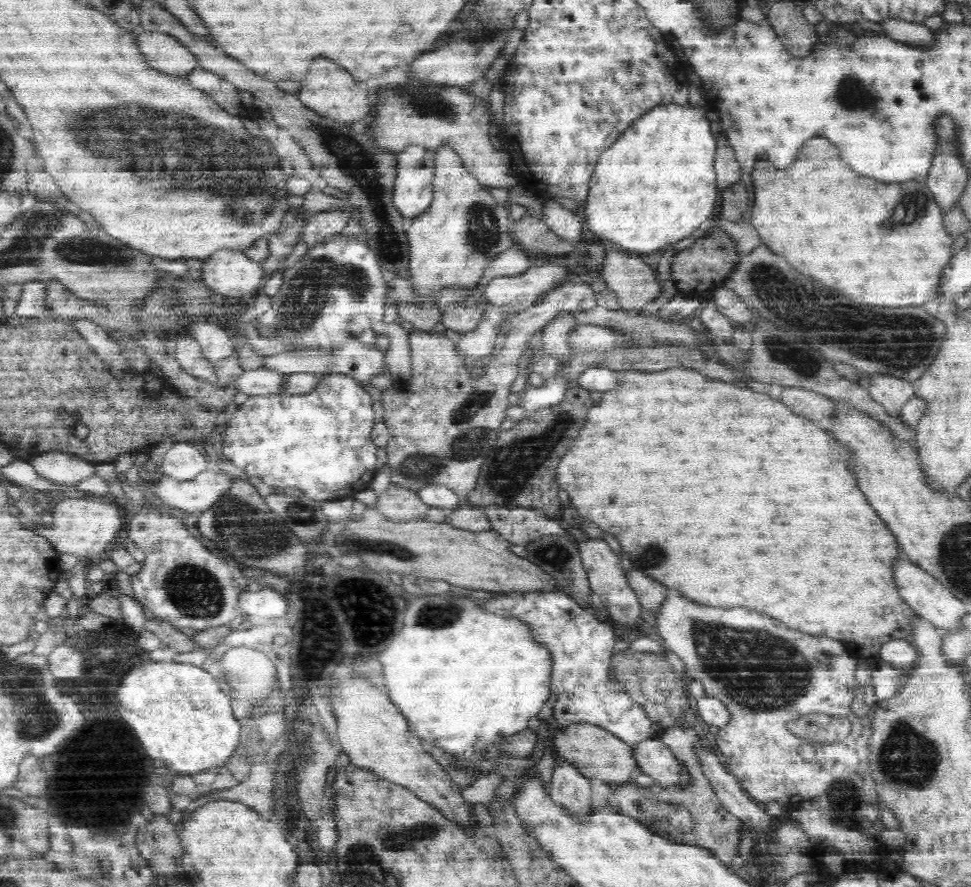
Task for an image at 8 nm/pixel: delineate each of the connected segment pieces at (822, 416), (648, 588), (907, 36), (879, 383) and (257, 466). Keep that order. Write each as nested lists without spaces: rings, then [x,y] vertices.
[[[783,387],[779,392],[780,402],[784,402],[794,414],[808,420],[830,420],[838,402],[828,396],[803,388]]]
[[[636,570],[630,574],[626,573],[626,578],[630,588],[637,594],[641,606],[650,612],[658,613],[659,607],[670,594],[670,590]]]
[[[892,20],[880,22],[886,36],[892,40],[929,49],[934,44],[933,30],[922,23],[906,22],[904,20]]]
[[[870,374],[868,391],[892,418],[901,418],[902,406],[915,397],[911,381],[890,374]]]
[[[317,373],[319,378],[318,386],[308,394],[279,394],[278,396],[262,395],[250,396],[238,406],[237,410],[228,424],[226,434],[224,434],[224,462],[230,464],[231,469],[237,473],[260,478],[264,484],[268,484],[277,490],[277,494],[282,494],[278,489],[292,488],[292,490],[302,491],[302,496],[316,502],[333,501],[335,499],[350,499],[364,489],[369,489],[376,473],[376,452],[377,447],[373,444],[371,432],[375,426],[374,408],[372,407],[372,397],[362,387],[360,381],[356,381],[340,373]]]

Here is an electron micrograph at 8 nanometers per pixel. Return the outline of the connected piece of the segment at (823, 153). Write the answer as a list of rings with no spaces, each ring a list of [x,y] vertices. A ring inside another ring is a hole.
[[[820,136],[820,138],[812,138],[804,144],[804,148],[800,150],[798,158],[784,170],[774,168],[768,160],[756,161],[754,170],[752,170],[752,186],[754,186],[754,204],[750,208],[747,215],[747,220],[754,226],[761,244],[765,244],[774,254],[784,256],[798,272],[802,274],[810,274],[816,280],[820,280],[822,284],[838,290],[844,296],[850,296],[850,300],[854,302],[862,302],[862,304],[872,304],[872,306],[918,306],[924,304],[932,298],[936,298],[937,288],[941,282],[942,271],[946,265],[951,263],[953,257],[952,243],[953,239],[944,229],[943,216],[941,207],[937,205],[934,195],[930,192],[928,185],[925,182],[916,182],[915,180],[908,180],[906,182],[892,182],[882,184],[882,181],[874,180],[874,178],[866,178],[860,174],[854,174],[854,170],[850,170],[838,154],[838,148],[834,143],[828,142],[828,138]],[[874,222],[912,222],[912,224],[874,224]]]

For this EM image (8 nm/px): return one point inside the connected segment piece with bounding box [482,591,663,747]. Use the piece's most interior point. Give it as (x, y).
(582, 644)

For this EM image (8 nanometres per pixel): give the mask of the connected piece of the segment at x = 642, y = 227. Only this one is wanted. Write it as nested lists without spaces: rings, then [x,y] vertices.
[[[662,103],[654,106],[648,114],[642,114],[638,120],[632,122],[632,126],[618,138],[618,142],[614,142],[610,148],[604,150],[600,155],[598,164],[594,169],[592,178],[589,182],[589,193],[585,201],[584,216],[586,216],[586,226],[588,230],[598,240],[611,241],[618,248],[625,248],[630,252],[637,254],[652,254],[656,250],[666,248],[668,244],[678,242],[683,238],[698,234],[701,224],[704,224],[710,214],[714,213],[714,207],[717,197],[717,176],[715,173],[715,152],[717,149],[716,138],[712,138],[710,134],[710,122],[704,118],[702,110],[694,108],[694,106],[672,106],[672,103]]]

